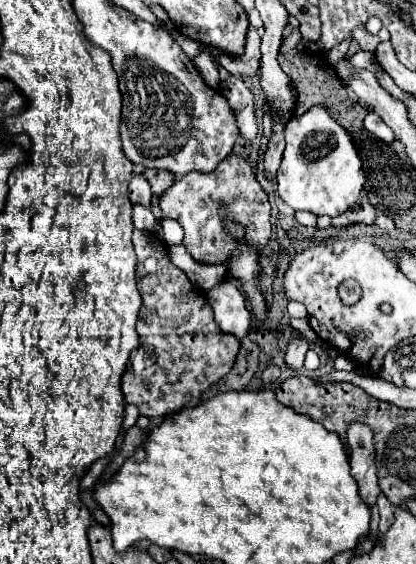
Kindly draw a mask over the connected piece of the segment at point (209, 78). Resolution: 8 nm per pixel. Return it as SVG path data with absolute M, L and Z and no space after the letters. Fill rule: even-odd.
M201 46L201 54L193 60L195 62L195 66L199 68L199 72L201 72L201 76L203 76L203 80L207 82L207 84L211 84L211 88L219 88L219 74L217 74L217 58L215 56L211 56L207 50L205 50L205 46Z

